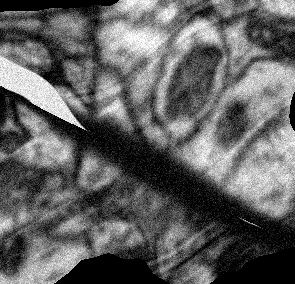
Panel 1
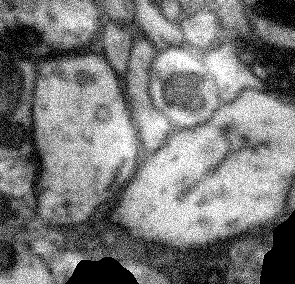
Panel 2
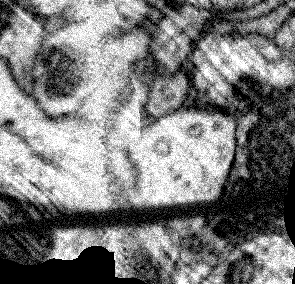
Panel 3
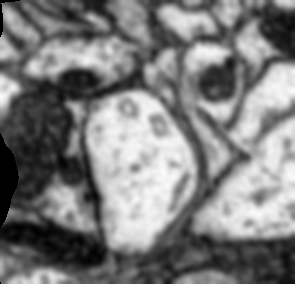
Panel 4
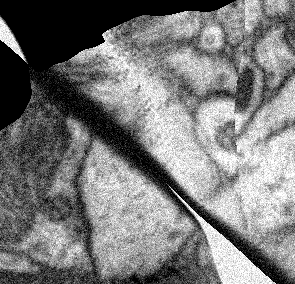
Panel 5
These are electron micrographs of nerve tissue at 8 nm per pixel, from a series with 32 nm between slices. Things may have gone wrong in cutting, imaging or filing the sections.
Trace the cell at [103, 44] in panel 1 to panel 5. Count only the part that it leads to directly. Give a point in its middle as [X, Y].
[206, 75]

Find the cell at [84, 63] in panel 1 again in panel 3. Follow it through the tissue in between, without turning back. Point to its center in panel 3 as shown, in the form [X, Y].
[169, 92]

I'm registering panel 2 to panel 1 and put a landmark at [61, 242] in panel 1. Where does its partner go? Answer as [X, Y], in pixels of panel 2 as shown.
[37, 259]

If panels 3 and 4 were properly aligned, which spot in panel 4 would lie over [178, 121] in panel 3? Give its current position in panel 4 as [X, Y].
[144, 97]

